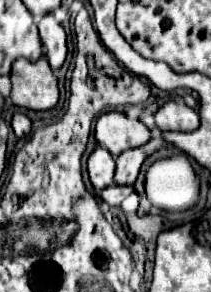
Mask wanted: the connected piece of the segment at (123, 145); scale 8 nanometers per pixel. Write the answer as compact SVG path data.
M119 111L103 113L97 119L95 139L113 157L121 155L127 149L143 145L149 137L151 137L151 131L141 121L133 121Z

